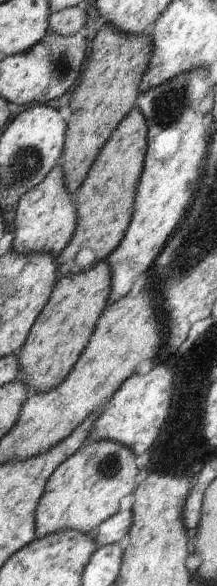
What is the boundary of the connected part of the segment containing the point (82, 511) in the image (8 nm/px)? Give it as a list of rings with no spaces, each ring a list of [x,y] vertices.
[[[96,441],[84,446],[71,457],[62,461],[58,468],[46,481],[44,494],[40,497],[35,510],[35,535],[38,539],[65,531],[78,531],[91,535],[95,528],[120,511],[120,500],[136,490],[136,474],[138,474],[136,456],[128,448],[117,441]]]

